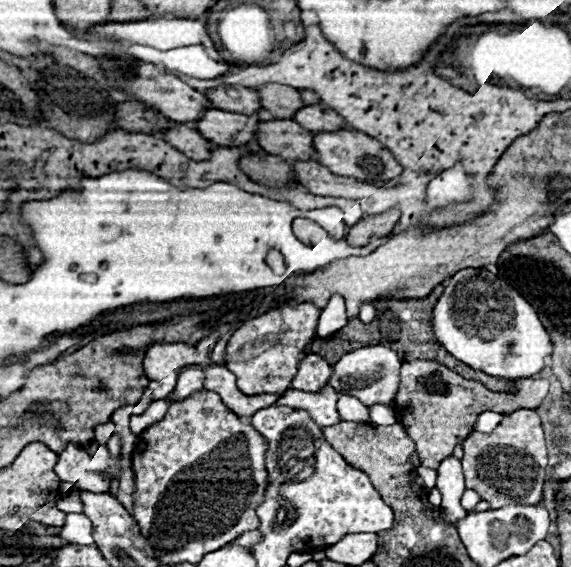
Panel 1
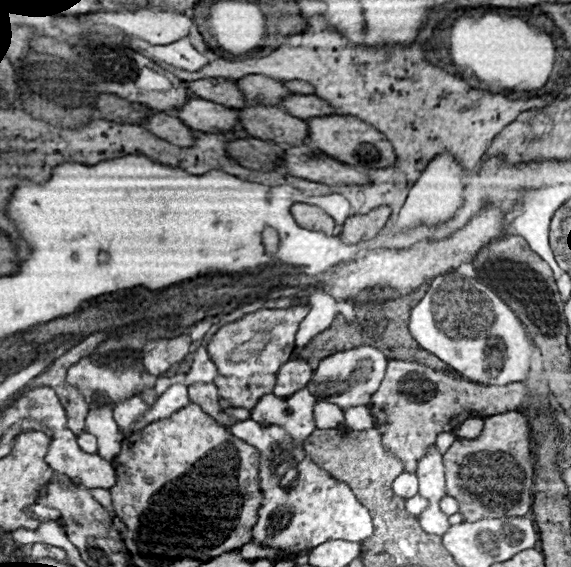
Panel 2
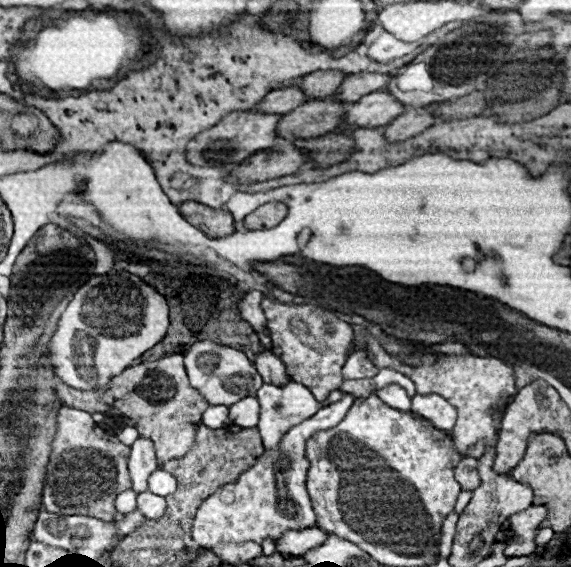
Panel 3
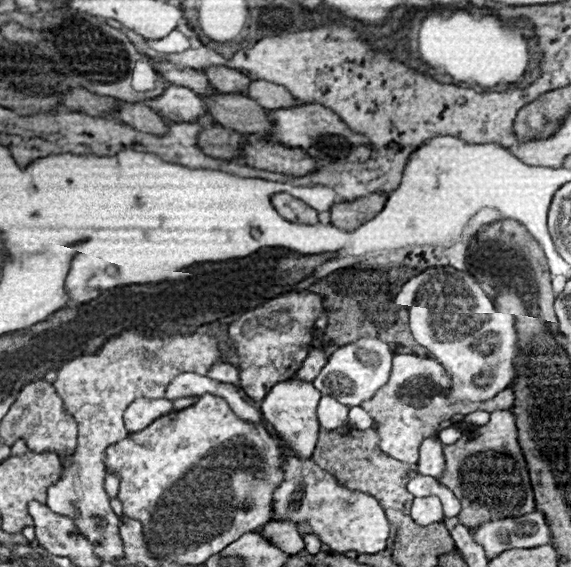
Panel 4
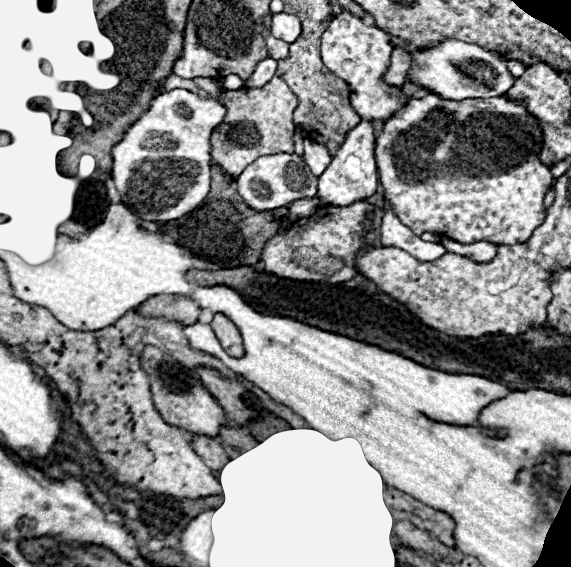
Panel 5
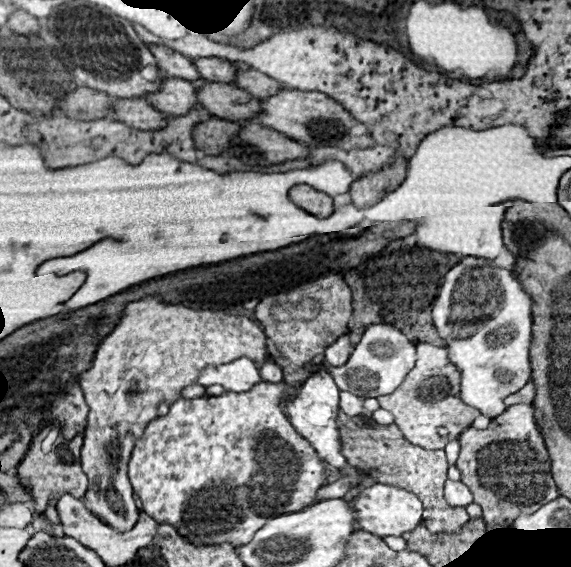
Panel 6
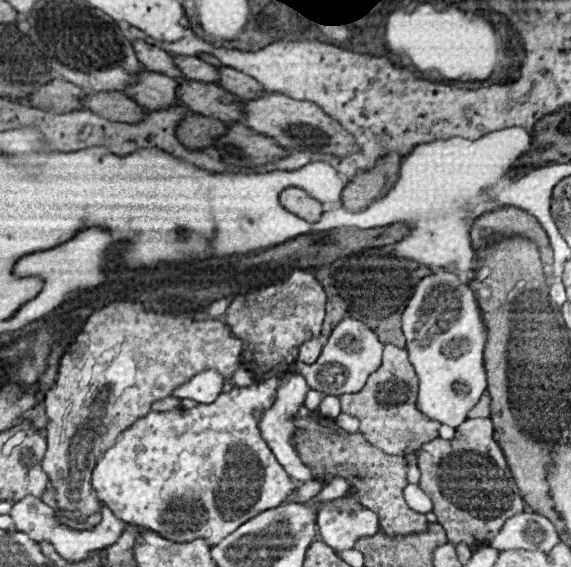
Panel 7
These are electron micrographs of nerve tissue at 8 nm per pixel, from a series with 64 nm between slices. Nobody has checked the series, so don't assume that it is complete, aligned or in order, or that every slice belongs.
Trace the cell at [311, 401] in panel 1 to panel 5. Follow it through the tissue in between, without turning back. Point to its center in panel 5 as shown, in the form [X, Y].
[351, 175]

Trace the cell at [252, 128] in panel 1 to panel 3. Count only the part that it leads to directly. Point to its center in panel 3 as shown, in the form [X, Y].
[377, 109]

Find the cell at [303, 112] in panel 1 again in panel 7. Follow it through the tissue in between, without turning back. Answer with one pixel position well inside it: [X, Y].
[234, 82]

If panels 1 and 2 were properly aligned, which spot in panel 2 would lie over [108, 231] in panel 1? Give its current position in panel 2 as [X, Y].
[105, 220]

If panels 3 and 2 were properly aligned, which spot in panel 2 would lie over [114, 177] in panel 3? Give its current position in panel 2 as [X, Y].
[451, 178]

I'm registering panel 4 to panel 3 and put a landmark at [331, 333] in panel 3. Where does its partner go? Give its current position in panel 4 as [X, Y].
[247, 335]

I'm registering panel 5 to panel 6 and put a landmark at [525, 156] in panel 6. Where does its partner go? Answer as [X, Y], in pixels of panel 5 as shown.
[18, 268]

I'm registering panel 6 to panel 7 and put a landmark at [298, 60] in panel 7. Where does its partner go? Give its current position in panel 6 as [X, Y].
[300, 50]

